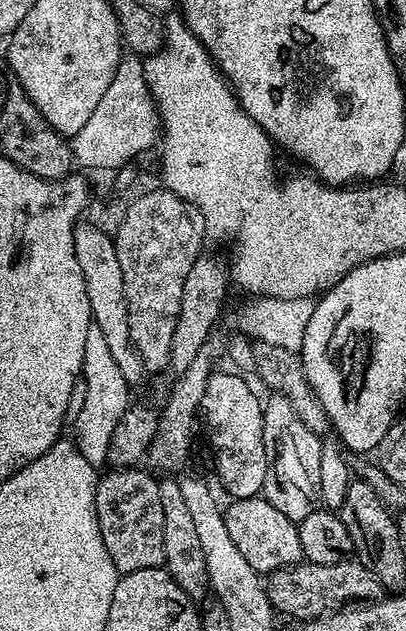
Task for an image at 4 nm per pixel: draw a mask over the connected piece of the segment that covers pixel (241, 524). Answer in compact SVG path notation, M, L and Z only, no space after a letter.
M236 498L228 502L223 510L225 528L229 528L229 537L233 539L233 544L237 544L241 556L245 556L245 560L249 560L251 567L260 575L267 576L273 570L284 570L303 558L298 525L291 522L289 516L277 512L277 508L273 508L266 498Z

